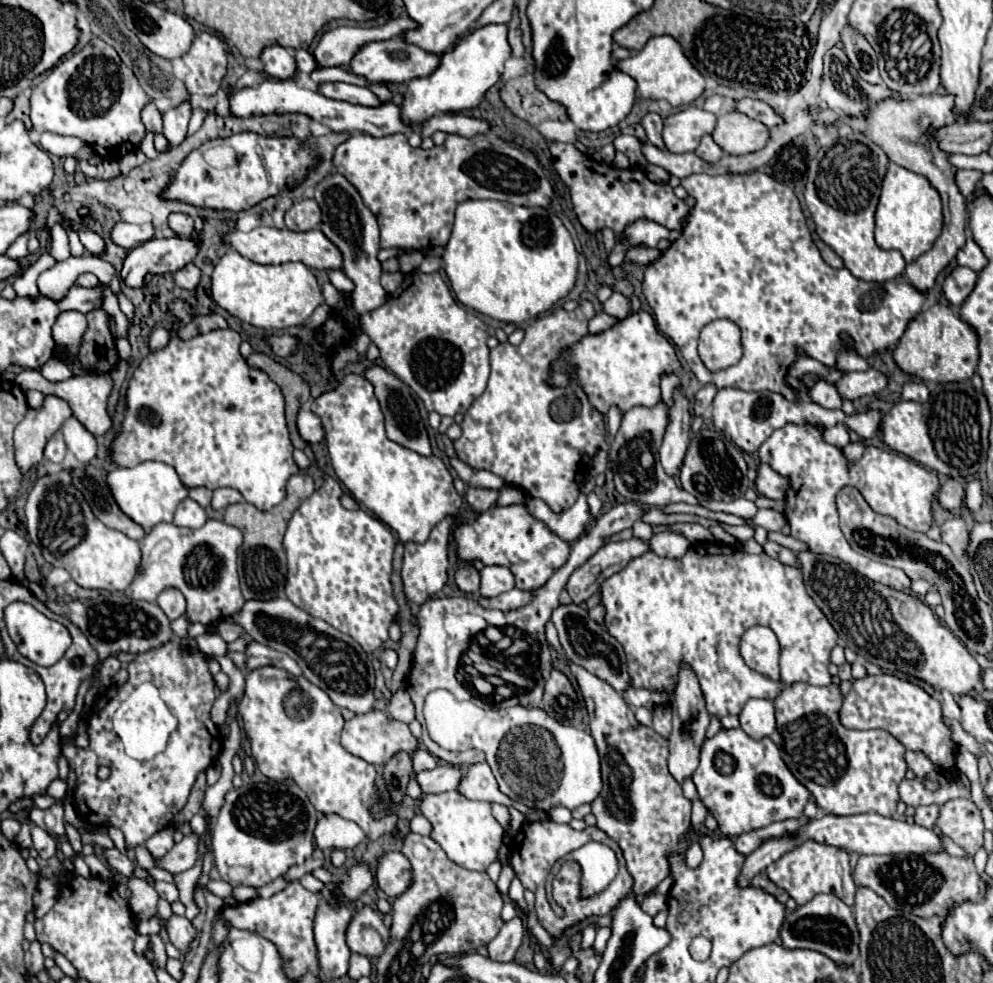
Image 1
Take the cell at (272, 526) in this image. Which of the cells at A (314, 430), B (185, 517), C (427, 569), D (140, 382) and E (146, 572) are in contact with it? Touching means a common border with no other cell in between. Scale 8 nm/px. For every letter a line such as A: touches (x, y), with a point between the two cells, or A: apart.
A: apart
B: apart
C: apart
D: touches (257, 507)
E: touches (237, 554)

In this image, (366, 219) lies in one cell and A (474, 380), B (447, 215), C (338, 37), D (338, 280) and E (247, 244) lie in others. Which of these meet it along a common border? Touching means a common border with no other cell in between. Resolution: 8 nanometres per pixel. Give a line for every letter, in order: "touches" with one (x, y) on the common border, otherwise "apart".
A: touches (375, 308)
B: touches (363, 203)
C: apart
D: touches (349, 279)
E: touches (333, 245)

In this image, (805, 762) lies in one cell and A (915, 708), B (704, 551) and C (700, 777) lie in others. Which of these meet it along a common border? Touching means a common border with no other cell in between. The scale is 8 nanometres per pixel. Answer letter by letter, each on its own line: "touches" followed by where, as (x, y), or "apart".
A: touches (868, 729)
B: touches (801, 682)
C: touches (789, 768)

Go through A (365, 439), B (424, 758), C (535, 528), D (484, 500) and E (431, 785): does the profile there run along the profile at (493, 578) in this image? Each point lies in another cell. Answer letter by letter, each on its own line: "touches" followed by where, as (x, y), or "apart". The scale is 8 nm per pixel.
A: apart
B: apart
C: touches (505, 567)
D: apart
E: apart

